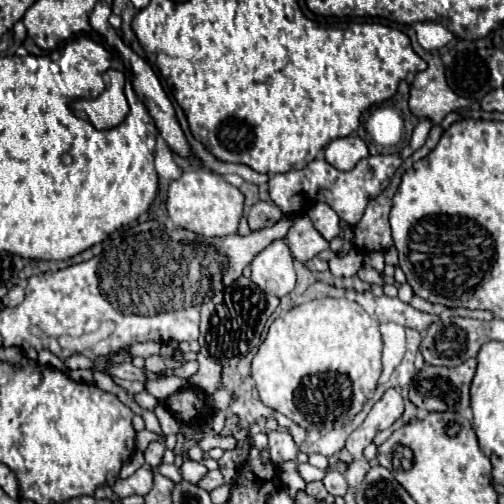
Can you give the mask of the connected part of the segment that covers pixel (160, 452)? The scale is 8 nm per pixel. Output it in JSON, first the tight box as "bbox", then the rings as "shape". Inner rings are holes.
{"bbox":[146,442,164,466],"shape":[[[150,442],[150,446],[146,448],[146,462],[150,466],[158,466],[162,456],[164,456],[164,444],[162,442]]]}

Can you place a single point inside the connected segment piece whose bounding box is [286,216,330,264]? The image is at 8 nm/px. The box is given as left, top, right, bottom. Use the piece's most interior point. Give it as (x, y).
(305, 241)

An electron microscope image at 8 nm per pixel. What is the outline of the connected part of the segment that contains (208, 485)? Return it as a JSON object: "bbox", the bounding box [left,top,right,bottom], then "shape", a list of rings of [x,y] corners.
{"bbox":[198,470,224,490],"shape":[[[208,470],[206,472],[206,476],[198,482],[198,486],[200,488],[204,488],[204,490],[214,490],[214,488],[218,488],[218,486],[222,486],[224,482],[222,482],[222,474],[220,474],[220,470]]]}

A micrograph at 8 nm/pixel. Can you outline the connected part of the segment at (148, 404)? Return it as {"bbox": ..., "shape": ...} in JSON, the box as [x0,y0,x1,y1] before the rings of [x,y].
{"bbox":[134,392,156,410],"shape":[[[138,392],[138,394],[134,394],[134,400],[136,400],[136,404],[140,406],[140,408],[144,408],[144,410],[154,410],[154,406],[156,406],[156,398],[152,396],[152,394],[148,394],[148,392]]]}

